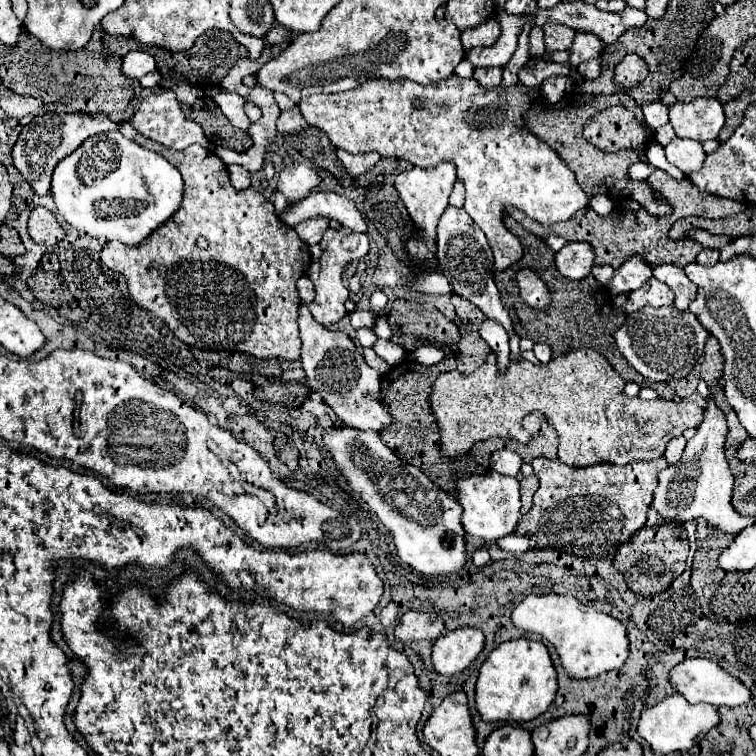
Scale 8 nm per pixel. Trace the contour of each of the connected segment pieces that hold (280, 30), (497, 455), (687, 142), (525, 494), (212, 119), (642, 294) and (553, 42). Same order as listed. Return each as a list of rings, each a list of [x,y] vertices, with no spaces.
[[[275,25],[275,27],[267,33],[265,43],[267,43],[267,45],[279,45],[279,43],[283,43],[289,35],[291,35],[289,29],[285,29],[283,25]]]
[[[507,449],[495,451],[491,457],[491,467],[501,475],[517,475],[521,463],[523,463],[521,457],[513,451],[507,451]]]
[[[675,137],[669,143],[669,163],[679,167],[685,175],[699,171],[703,161],[705,161],[705,151],[701,143],[693,139],[679,139],[679,137]]]
[[[529,475],[521,481],[521,489],[519,489],[521,491],[521,503],[523,503],[521,513],[527,513],[531,509],[531,499],[533,499],[537,489],[539,489],[539,479],[535,475]]]
[[[199,97],[193,105],[183,103],[181,109],[187,119],[193,119],[203,127],[205,135],[217,147],[229,147],[235,151],[245,151],[251,147],[251,137],[235,129],[211,97]]]
[[[653,277],[653,279],[649,279],[643,287],[635,289],[635,291],[631,293],[631,299],[629,299],[623,307],[617,307],[615,313],[633,313],[633,311],[643,309],[643,307],[647,307],[647,305],[651,305],[651,307],[673,305],[673,299],[675,299],[673,291],[671,291],[665,283],[661,283],[661,281],[657,281],[657,279]]]
[[[547,23],[543,27],[543,33],[545,33],[545,47],[549,53],[551,51],[565,51],[565,49],[569,49],[569,45],[573,45],[575,31],[565,25]]]

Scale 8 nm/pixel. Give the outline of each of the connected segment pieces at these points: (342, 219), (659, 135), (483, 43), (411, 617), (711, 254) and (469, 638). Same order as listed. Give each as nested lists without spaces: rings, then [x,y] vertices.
[[[313,191],[303,201],[293,203],[283,213],[279,213],[281,221],[292,228],[302,221],[318,216],[335,219],[343,227],[353,231],[367,231],[367,225],[355,203],[333,191]]]
[[[668,122],[655,131],[654,138],[661,145],[667,145],[676,136],[671,124]]]
[[[489,19],[483,25],[477,25],[473,29],[467,29],[461,33],[461,43],[465,49],[473,47],[491,47],[501,35],[501,27],[497,19]]]
[[[407,611],[397,627],[395,627],[395,639],[397,641],[421,641],[421,639],[437,639],[445,631],[445,623],[441,617]]]
[[[701,249],[697,255],[697,263],[703,267],[713,267],[719,261],[719,251],[715,249]]]
[[[461,627],[441,635],[431,653],[431,663],[441,675],[455,675],[471,665],[481,653],[485,635],[473,627]]]

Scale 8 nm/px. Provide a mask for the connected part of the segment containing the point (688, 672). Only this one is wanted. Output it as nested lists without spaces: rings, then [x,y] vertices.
[[[693,657],[681,661],[677,667],[671,669],[669,673],[669,683],[671,687],[681,693],[689,703],[709,703],[709,705],[727,705],[727,707],[737,707],[743,705],[751,699],[751,691],[739,683],[735,677],[731,677],[717,661],[705,659],[705,657]]]

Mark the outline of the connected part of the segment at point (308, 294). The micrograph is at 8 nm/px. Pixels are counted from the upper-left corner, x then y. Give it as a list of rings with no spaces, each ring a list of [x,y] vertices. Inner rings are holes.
[[[303,275],[299,281],[297,281],[297,289],[299,289],[299,293],[301,293],[301,301],[305,303],[305,305],[309,305],[311,303],[311,299],[313,299],[313,283],[309,281],[309,277],[307,275]]]

